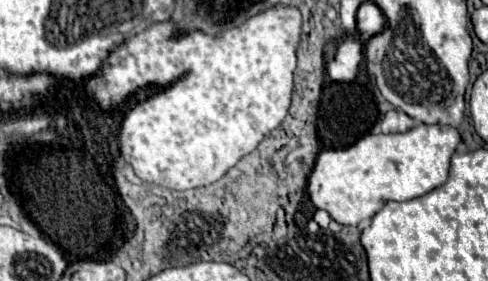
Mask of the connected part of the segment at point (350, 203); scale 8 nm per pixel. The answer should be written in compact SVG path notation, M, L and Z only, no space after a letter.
M418 123L416 127L404 133L368 133L362 139L358 139L352 147L326 149L318 155L308 179L310 199L318 209L326 209L332 215L332 219L336 219L340 225L358 225L364 219L372 219L388 201L408 201L440 187L446 181L450 157L460 141L462 135L456 127Z

